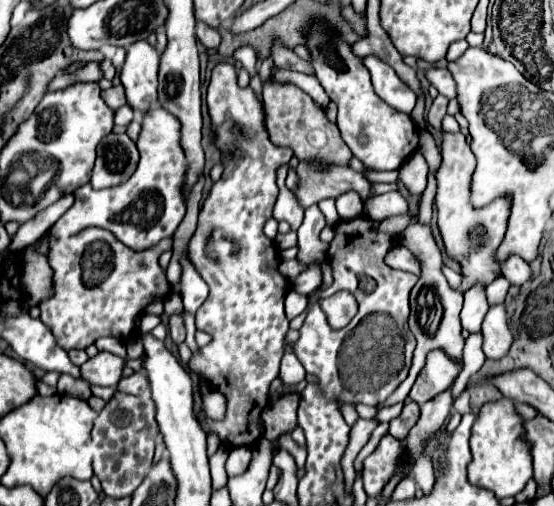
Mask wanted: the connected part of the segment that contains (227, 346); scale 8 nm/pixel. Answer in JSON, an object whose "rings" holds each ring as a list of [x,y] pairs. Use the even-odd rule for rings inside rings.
{"rings":[[[219,62],[211,72],[211,82],[207,88],[207,106],[211,116],[211,132],[213,132],[213,144],[221,150],[221,154],[229,154],[229,160],[225,162],[223,176],[213,184],[207,200],[203,202],[203,208],[199,212],[199,224],[195,234],[189,242],[189,256],[195,264],[197,272],[203,276],[203,280],[209,284],[209,298],[197,312],[195,326],[207,334],[211,334],[213,342],[205,348],[201,348],[199,354],[193,354],[189,370],[195,374],[203,374],[213,390],[219,390],[227,396],[227,414],[223,422],[207,420],[201,422],[203,430],[217,432],[223,444],[229,446],[251,446],[255,440],[261,438],[263,430],[259,426],[259,416],[263,408],[267,406],[267,392],[269,384],[279,374],[279,362],[285,354],[287,344],[287,332],[289,332],[289,320],[283,310],[283,298],[285,298],[285,280],[281,274],[277,274],[277,266],[281,262],[279,250],[275,242],[271,242],[263,234],[265,222],[273,216],[273,206],[277,200],[277,170],[283,164],[289,164],[293,158],[291,148],[275,146],[267,134],[265,128],[265,114],[263,114],[263,102],[257,98],[255,90],[251,86],[241,88],[237,84],[237,70],[233,64]],[[211,236],[219,236],[221,240],[227,240],[229,252],[219,258],[207,256],[207,244],[211,242]]]}

